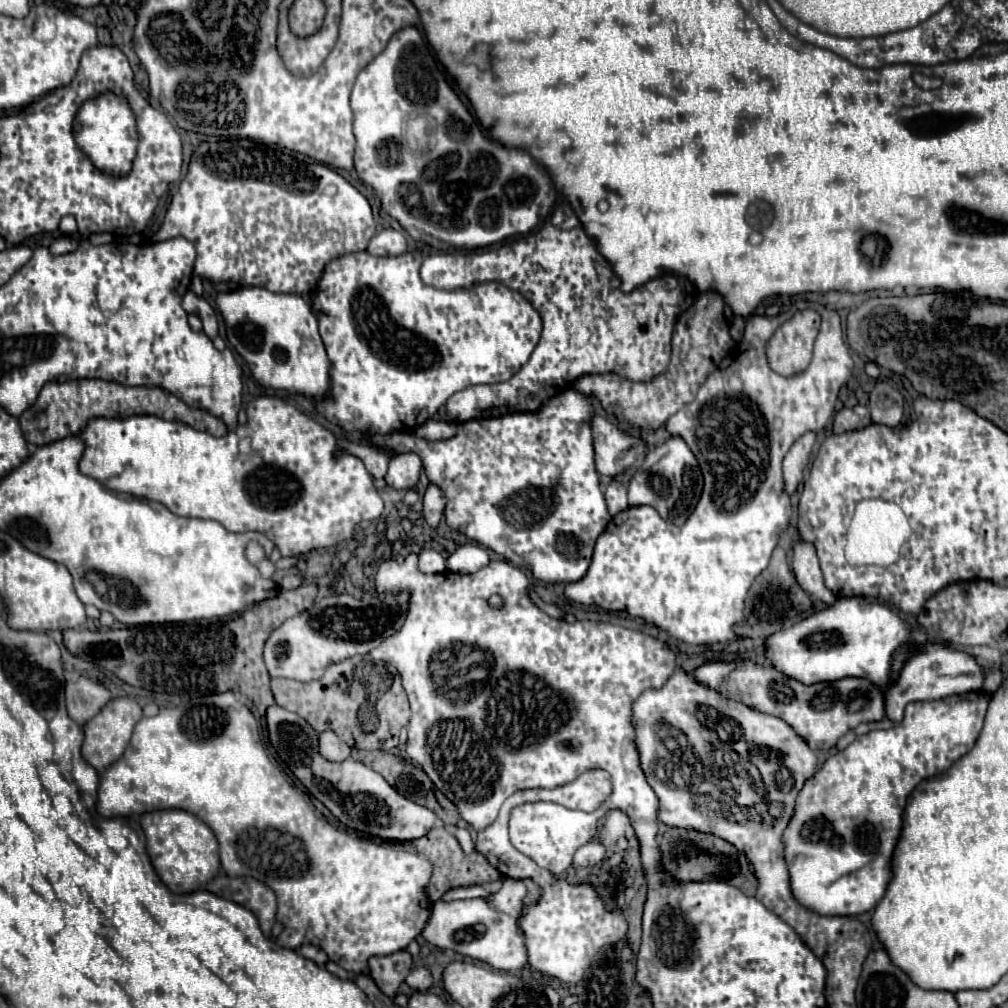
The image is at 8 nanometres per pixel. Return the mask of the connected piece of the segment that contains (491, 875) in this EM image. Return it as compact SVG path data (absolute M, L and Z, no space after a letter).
M435 826L431 828L431 832L427 832L427 836L411 842L415 844L415 848L425 854L431 862L433 862L433 876L431 876L431 882L427 886L427 896L429 900L437 902L441 900L441 896L451 890L451 888L459 888L459 886L475 886L475 884L487 884L487 882L497 882L501 880L501 874L497 868L493 868L487 858L481 854L481 852L471 852L471 854L465 854L457 842L457 838L443 826Z

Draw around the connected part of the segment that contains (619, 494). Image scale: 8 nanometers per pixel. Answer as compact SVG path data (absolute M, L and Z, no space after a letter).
M613 480L613 482L607 486L607 490L605 490L605 500L607 500L609 514L615 516L617 512L621 512L621 510L625 510L625 508L629 506L629 504L627 504L627 488L625 488L621 482Z

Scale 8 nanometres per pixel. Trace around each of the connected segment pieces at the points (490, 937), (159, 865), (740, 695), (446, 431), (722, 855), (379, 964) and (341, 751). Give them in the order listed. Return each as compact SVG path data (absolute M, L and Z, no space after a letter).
M483 898L437 902L431 910L429 922L423 928L421 936L433 946L451 948L463 956L489 964L495 970L515 972L527 964L525 942L523 942L523 934L517 926L517 918L491 908L489 902Z
M153 810L139 818L139 824L147 838L147 852L151 864L159 878L169 886L177 888L173 892L185 894L193 892L205 882L209 882L219 872L219 844L211 828L187 810Z
M751 660L707 662L695 668L695 678L731 700L785 720L813 750L831 750L843 734L861 722L875 722L885 716L881 690L863 678L841 678L805 686L769 664L755 664Z
M427 420L423 426L413 430L417 436L427 438L427 440L445 440L455 434L455 424L453 422L439 422L439 420Z
M669 828L661 838L661 850L663 850L665 868L679 882L715 878L715 880L729 882L731 886L739 888L745 896L755 896L757 880L755 880L755 874L751 872L751 866L745 854L713 834L703 834L703 832L685 830L685 828Z
M405 950L395 952L391 956L373 956L369 960L369 970L379 990L393 1000L411 970L411 956Z
M327 730L327 732L319 734L319 752L325 760L343 762L351 756L351 746L347 746L343 740L339 740L339 736L335 736L335 732Z

